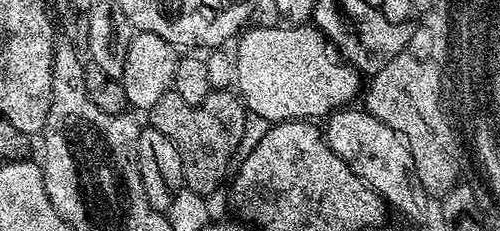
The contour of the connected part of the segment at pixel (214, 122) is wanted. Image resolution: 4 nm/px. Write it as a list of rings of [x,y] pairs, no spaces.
[[[216,90],[201,104],[187,106],[174,92],[168,92],[161,100],[157,100],[157,104],[153,104],[149,118],[149,126],[171,138],[179,150],[186,189],[211,196],[222,184],[223,177],[224,182],[228,177],[232,169],[231,157],[237,154],[239,142],[243,139],[243,129],[248,119],[244,103],[234,93]]]

